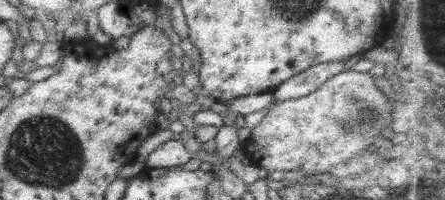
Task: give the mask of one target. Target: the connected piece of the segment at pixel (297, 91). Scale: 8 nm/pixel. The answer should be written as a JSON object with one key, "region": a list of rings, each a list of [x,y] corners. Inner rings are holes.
{"region":[[[344,62],[320,63],[289,77],[275,87],[272,91],[273,98],[276,102],[298,99],[316,91],[316,87],[320,87],[329,77],[343,71]]]}

